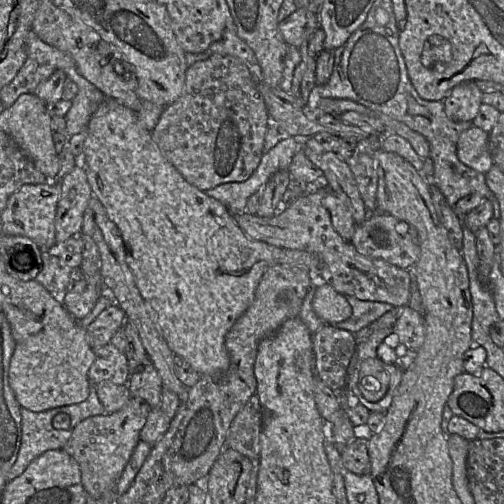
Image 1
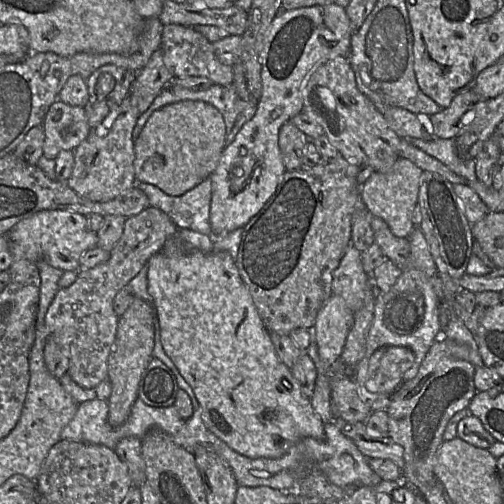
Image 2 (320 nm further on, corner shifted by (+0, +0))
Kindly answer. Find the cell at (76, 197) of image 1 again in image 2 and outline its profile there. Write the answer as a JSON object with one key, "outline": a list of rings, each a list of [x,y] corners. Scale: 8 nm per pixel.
{"outline":[[[128,95],[120,107],[112,111],[100,125],[91,129],[88,137],[73,151],[73,170],[67,184],[79,196],[94,202],[105,202],[136,185],[132,132],[140,115]]]}

